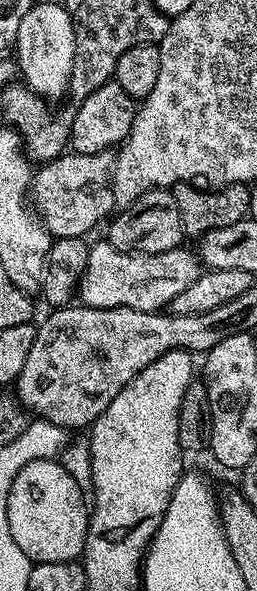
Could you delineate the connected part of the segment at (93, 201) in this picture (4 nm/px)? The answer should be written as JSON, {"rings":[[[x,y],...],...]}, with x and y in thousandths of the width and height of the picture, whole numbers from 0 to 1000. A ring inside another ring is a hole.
{"rings":[[[397,255],[358,262],[249,259],[132,291],[128,350],[202,401],[319,404],[350,399],[350,391],[451,355],[447,321],[432,318],[432,288],[444,284],[447,262]]]}

